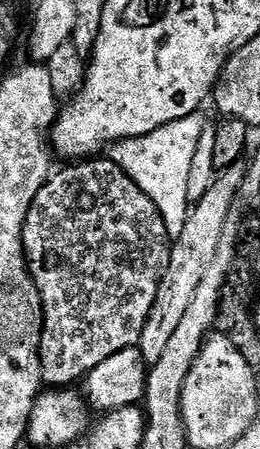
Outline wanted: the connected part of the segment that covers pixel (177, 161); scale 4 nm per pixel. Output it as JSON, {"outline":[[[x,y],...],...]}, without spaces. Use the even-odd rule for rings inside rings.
{"outline":[[[200,113],[183,116],[183,120],[175,120],[171,124],[163,124],[163,128],[155,128],[155,132],[147,132],[147,136],[114,142],[107,150],[111,161],[127,172],[127,176],[147,192],[147,196],[151,196],[155,208],[159,208],[163,216],[170,239],[183,232],[183,224],[189,219],[191,205],[187,200],[187,178],[199,136],[207,125],[206,119],[201,117]]]}

